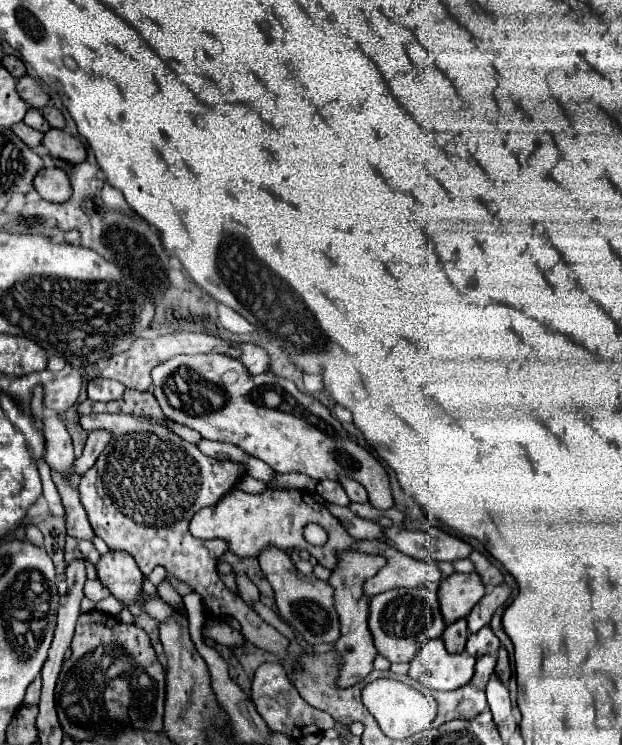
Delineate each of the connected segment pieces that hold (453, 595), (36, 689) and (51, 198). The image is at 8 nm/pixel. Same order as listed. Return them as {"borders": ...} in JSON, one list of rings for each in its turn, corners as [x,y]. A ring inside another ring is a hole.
{"borders":[[[[455,572],[449,578],[445,578],[437,592],[445,624],[453,624],[455,620],[465,618],[471,612],[471,608],[481,600],[483,594],[485,586],[475,572],[471,574]]],[[[37,678],[37,680],[27,688],[25,704],[27,704],[27,706],[37,706],[37,704],[39,704],[39,696],[41,696],[41,678]]],[[[55,166],[43,168],[41,172],[37,172],[33,184],[35,184],[35,190],[41,194],[41,198],[47,202],[65,202],[71,196],[69,176]]]]}

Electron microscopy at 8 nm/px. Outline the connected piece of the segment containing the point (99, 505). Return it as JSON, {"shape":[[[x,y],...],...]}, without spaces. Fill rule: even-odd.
{"shape":[[[89,414],[85,424],[85,430],[107,428],[113,432],[111,442],[95,466],[81,476],[77,488],[95,534],[113,552],[129,552],[145,576],[155,566],[163,566],[173,578],[201,594],[209,620],[235,618],[241,622],[243,634],[257,640],[257,648],[283,658],[289,640],[263,622],[217,574],[217,560],[227,552],[226,542],[217,538],[197,540],[187,528],[195,512],[205,506],[215,506],[221,496],[237,488],[245,476],[245,464],[213,460],[171,430],[157,424],[143,424],[127,414]]]}

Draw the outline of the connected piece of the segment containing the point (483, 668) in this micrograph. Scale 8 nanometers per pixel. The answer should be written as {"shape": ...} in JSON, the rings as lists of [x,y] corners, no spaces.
{"shape":[[[481,656],[477,658],[475,676],[469,684],[451,692],[433,692],[433,698],[439,704],[437,720],[433,722],[433,726],[437,728],[453,718],[471,720],[473,716],[481,714],[487,708],[485,686],[489,676],[493,674],[493,668],[495,668],[495,656]]]}

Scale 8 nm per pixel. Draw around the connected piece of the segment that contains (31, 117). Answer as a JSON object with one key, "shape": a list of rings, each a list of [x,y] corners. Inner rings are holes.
{"shape":[[[29,108],[27,110],[27,114],[25,114],[25,120],[23,120],[27,126],[33,126],[35,130],[39,130],[39,132],[47,132],[49,130],[49,124],[47,124],[47,120],[41,116],[41,112],[39,110],[35,110],[35,108]]]}

